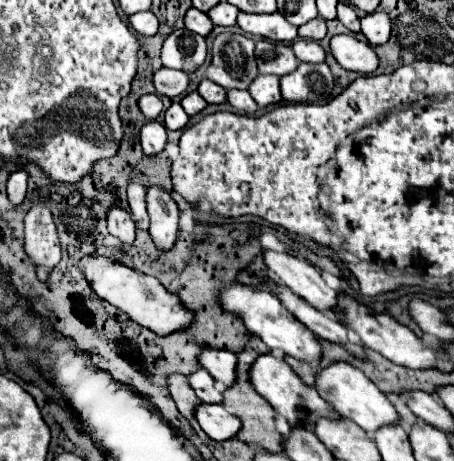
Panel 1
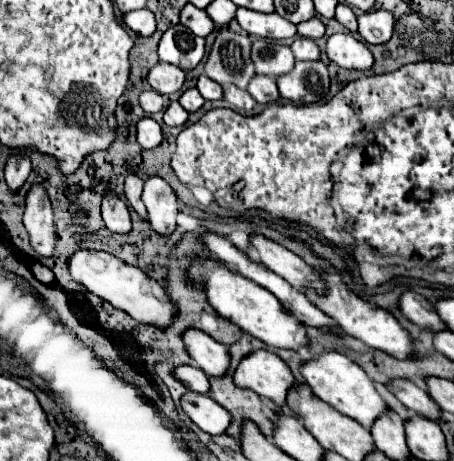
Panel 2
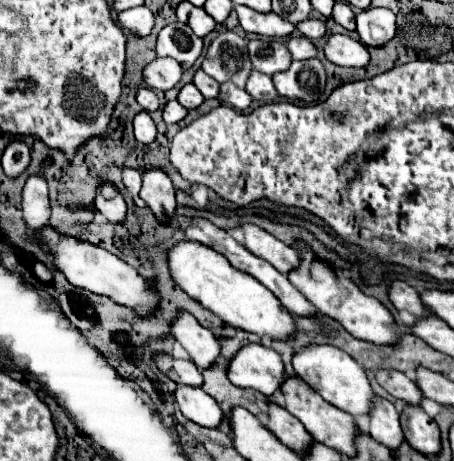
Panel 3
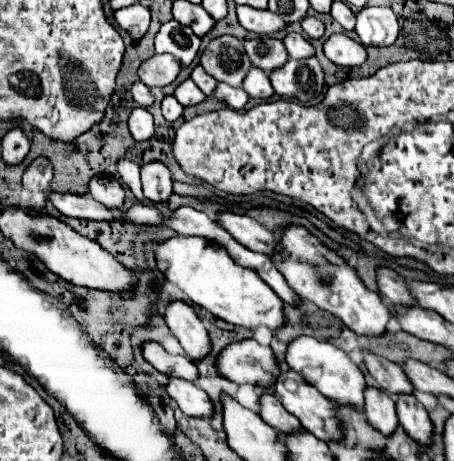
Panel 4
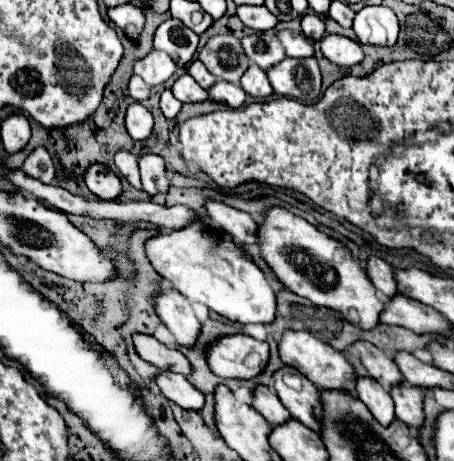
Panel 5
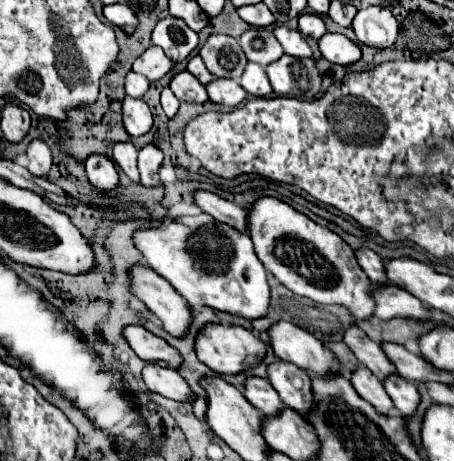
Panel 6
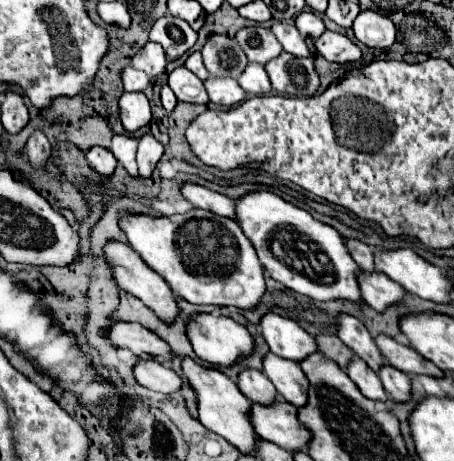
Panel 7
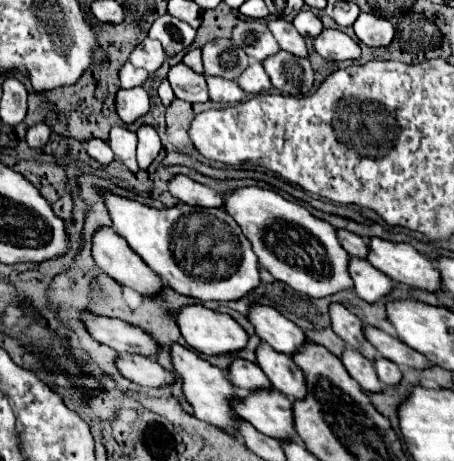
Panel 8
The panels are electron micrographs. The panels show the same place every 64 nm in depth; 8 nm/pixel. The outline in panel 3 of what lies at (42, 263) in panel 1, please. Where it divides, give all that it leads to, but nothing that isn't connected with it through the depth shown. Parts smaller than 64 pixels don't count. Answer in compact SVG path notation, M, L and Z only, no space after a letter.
M34 174L26 180L22 210L24 210L24 222L32 232L38 232L50 224L48 184L40 180L40 174Z

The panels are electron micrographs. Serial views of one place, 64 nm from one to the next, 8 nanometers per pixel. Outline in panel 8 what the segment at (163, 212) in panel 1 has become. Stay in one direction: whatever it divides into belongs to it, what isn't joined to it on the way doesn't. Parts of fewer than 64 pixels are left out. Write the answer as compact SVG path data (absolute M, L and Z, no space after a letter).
M142 126L138 130L138 166L140 166L140 170L150 168L150 164L154 162L154 158L160 152L160 148L162 148L162 144L160 144L156 130L150 126Z

